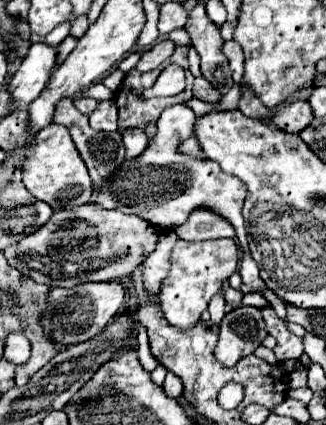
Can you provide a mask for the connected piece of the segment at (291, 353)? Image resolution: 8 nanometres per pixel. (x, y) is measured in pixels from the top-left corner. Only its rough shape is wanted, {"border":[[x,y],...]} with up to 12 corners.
{"border":[[263,307],[263,321],[277,345],[277,361],[300,359],[302,338],[293,335],[271,307]]}

